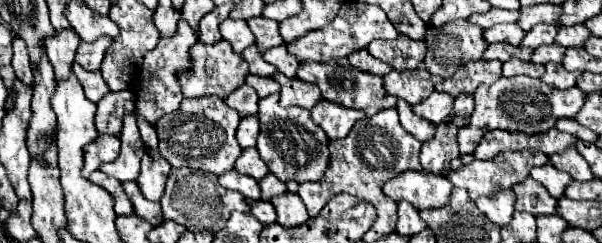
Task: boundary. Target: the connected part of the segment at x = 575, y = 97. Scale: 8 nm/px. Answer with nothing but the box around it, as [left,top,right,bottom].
[470,76,586,134]

